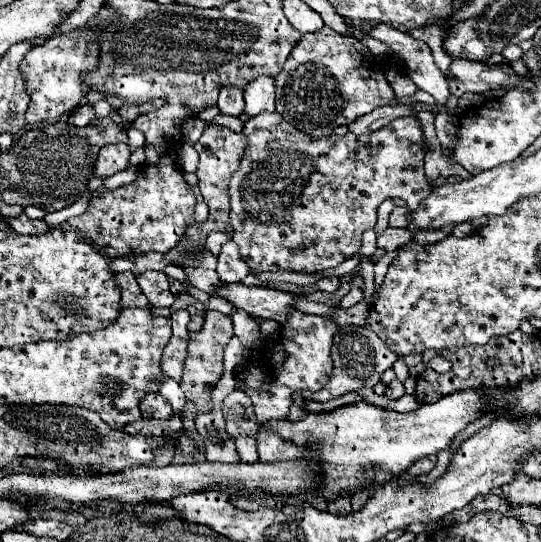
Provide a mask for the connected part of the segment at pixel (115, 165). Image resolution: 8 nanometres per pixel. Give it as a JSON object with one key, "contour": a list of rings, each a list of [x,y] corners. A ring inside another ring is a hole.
{"contour":[[[127,144],[103,146],[99,150],[99,156],[97,156],[97,162],[95,162],[95,168],[93,168],[93,172],[95,172],[93,176],[109,178],[115,172],[125,170],[129,166],[129,156],[131,156],[131,150],[127,148]]]}

